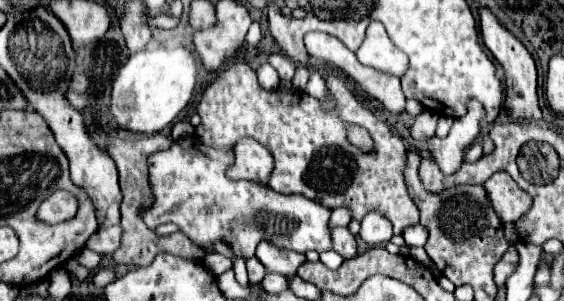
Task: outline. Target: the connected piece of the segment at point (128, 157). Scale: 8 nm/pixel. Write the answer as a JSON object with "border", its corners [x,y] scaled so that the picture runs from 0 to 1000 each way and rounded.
{"border":[[[255,455],[255,468],[220,468],[220,462],[195,462],[191,475],[191,508],[195,522],[202,528],[206,555],[209,555],[209,575],[213,575],[213,628],[216,628],[216,648],[220,648],[220,668],[216,668],[216,807],[213,821],[199,841],[199,860],[202,874],[227,874],[230,887],[245,887],[245,880],[266,880],[273,867],[277,847],[284,841],[301,841],[301,847],[312,847],[312,854],[337,854],[344,867],[355,867],[355,854],[362,854],[365,841],[348,821],[333,787],[326,787],[326,774],[316,774],[316,787],[280,787],[273,767],[266,767],[255,734],[252,734],[252,701],[270,681],[270,661],[273,661],[273,641],[270,641],[270,621],[266,621],[266,601],[262,601],[262,548],[259,548],[259,528],[277,508],[277,502],[294,502],[301,495],[305,482],[305,455]]]}

